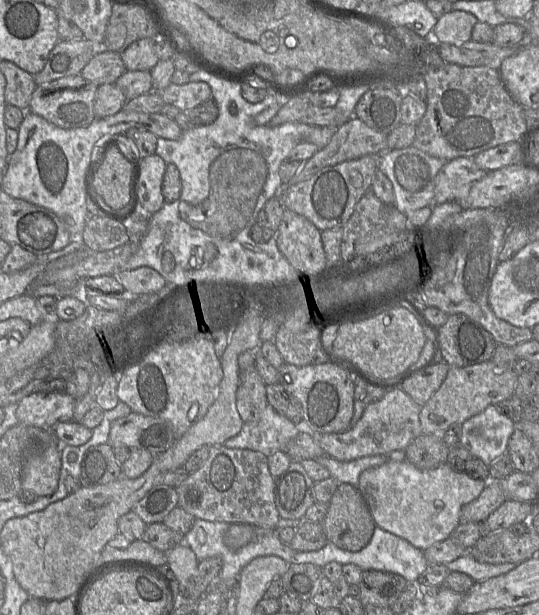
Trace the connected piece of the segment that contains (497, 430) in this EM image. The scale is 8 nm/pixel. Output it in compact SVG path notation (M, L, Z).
M489 405L461 425L460 444L490 466L507 452L515 428L516 424L510 418L499 412L495 405Z

